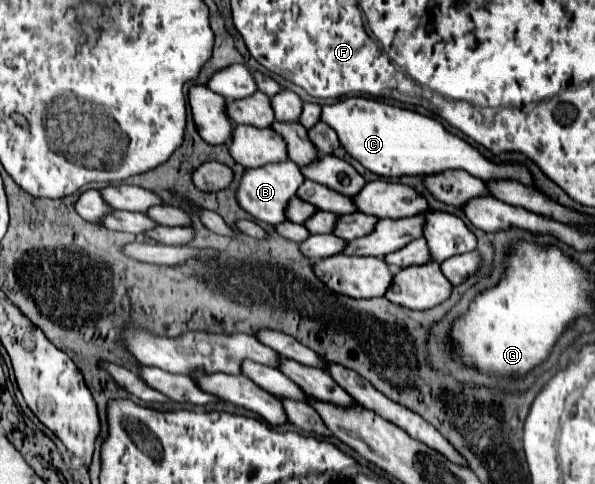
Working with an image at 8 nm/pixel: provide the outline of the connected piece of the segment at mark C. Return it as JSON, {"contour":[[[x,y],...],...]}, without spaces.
{"contour":[[[348,97],[324,105],[324,115],[320,119],[336,131],[340,145],[348,155],[380,177],[396,179],[402,175],[428,175],[444,169],[464,169],[482,181],[514,179],[524,185],[532,185],[532,177],[524,167],[496,165],[484,159],[476,147],[446,131],[442,123],[410,109],[364,97]]]}

